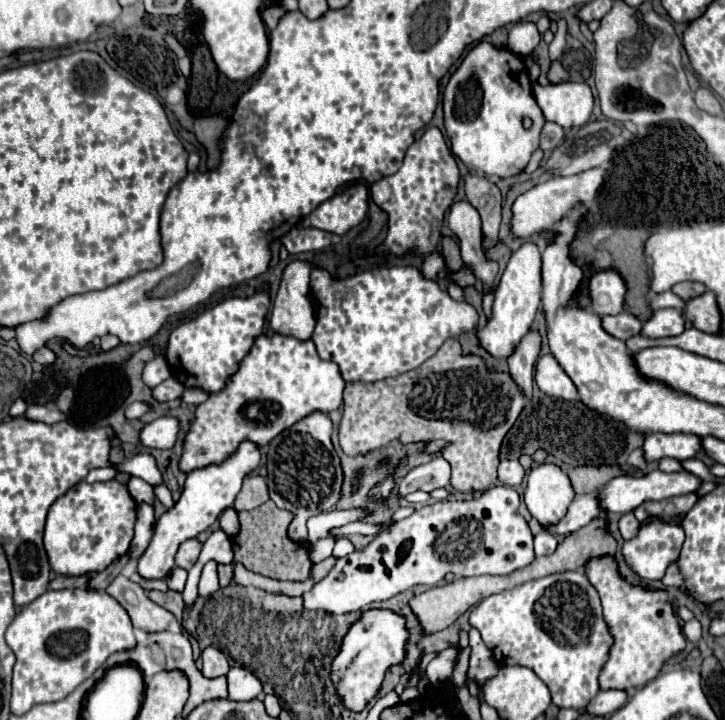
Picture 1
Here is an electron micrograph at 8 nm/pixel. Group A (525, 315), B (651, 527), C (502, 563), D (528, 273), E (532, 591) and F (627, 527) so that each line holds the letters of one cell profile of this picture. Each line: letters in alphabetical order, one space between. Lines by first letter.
A D
B
C
E
F

